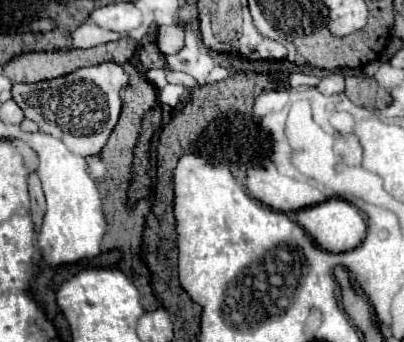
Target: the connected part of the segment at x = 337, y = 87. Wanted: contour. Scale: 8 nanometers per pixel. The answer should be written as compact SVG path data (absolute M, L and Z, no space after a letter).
M330 73L330 75L322 77L318 89L320 89L320 93L324 93L324 95L342 93L342 91L344 91L344 77L342 77L340 73Z

